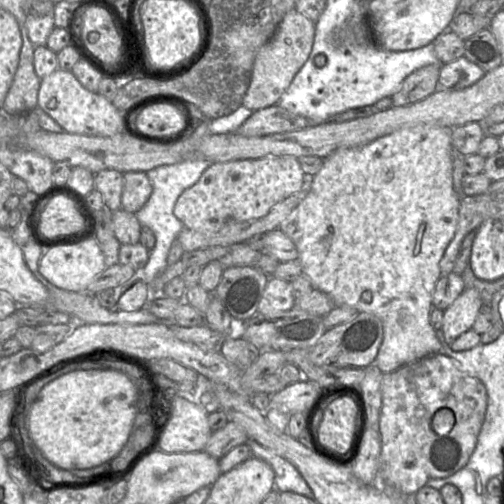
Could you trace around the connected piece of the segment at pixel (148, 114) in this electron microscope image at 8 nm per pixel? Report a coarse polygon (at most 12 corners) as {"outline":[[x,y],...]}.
{"outline":[[170,101],[144,108],[137,128],[176,139],[190,124],[188,113]]}

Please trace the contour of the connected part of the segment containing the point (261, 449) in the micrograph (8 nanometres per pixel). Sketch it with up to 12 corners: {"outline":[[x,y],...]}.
{"outline":[[253,439],[252,456],[273,469],[277,491],[312,497],[307,482],[292,463]]}

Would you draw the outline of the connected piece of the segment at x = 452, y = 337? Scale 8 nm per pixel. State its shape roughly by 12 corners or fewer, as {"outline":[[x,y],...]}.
{"outline":[[465,288],[444,310],[447,344],[472,329],[484,305],[478,290]]}

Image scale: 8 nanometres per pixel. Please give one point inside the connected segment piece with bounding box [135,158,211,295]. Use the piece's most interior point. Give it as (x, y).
(168, 182)

